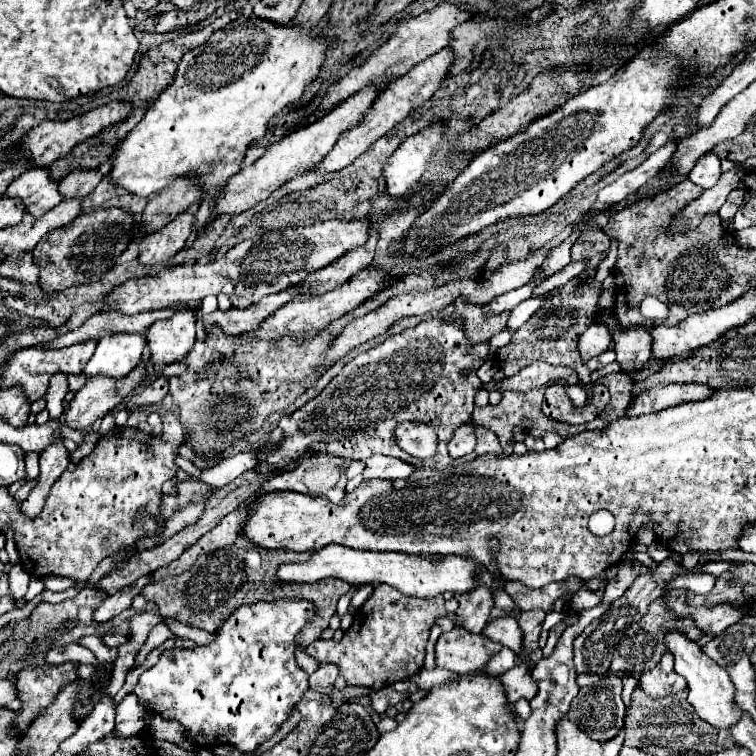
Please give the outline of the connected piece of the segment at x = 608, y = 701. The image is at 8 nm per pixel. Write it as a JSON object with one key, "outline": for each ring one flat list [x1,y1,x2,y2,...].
{"outline":[[608,671,604,679,600,679,596,685,590,687,582,687,580,693,574,697,568,717,572,723,576,723,588,737,596,739,596,741,608,741,610,737,614,737,622,725,624,725,624,715,626,715,626,705,622,703,622,681,614,671]]}

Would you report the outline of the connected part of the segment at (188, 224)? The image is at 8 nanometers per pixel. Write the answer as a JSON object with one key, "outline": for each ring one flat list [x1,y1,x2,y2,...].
{"outline":[[184,211,176,219,172,219,164,229,146,235,140,241,140,263,154,265,164,263,172,255,176,255,192,235,194,229,194,215]]}

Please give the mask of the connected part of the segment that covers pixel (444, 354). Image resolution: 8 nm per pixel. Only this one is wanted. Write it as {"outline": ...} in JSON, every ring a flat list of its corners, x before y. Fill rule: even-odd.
{"outline":[[426,319,420,325,406,329,398,335,388,335,384,343,374,345,372,349,356,355,326,387,320,395,310,399,306,405,296,409,290,415,284,415,278,423,278,427,270,433,266,447,260,455,260,473,268,473,274,469,284,469,284,465,290,465,292,461,298,461,308,451,312,453,330,453,342,459,368,459,370,455,388,455,388,457,400,457,402,449,396,443,394,429,402,421,422,421,434,427,438,435,438,451,430,459,416,459,412,457,410,463,416,463,418,467,434,467,440,465,438,457,448,457,444,463,452,463,454,459,446,455,446,443,452,439,454,431,466,423,472,421,472,409,474,409,474,393,482,387,482,381,478,379,476,371,478,367,488,361,490,357,490,345,488,341,472,345,464,333,466,323,464,319]]}

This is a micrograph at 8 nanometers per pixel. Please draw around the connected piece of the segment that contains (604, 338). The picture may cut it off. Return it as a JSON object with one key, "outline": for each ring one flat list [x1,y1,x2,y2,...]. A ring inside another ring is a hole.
{"outline":[[594,323,590,325,590,329,586,329,578,341,578,351,582,355,582,359,588,359,588,357,594,357,594,355,600,355,602,351,608,349,612,337,610,337,610,331,606,325,602,323]]}

